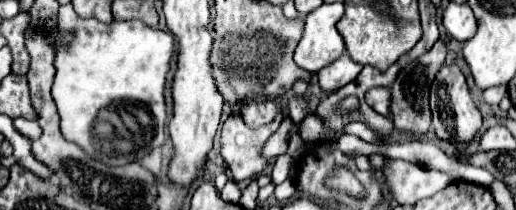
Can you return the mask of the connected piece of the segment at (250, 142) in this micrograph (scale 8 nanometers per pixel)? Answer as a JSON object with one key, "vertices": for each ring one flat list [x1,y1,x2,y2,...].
{"vertices":[[230,116,222,128,222,158,232,172,236,184,264,174,270,164,262,156,262,146,278,130,282,116,260,128,248,128,240,116]]}

